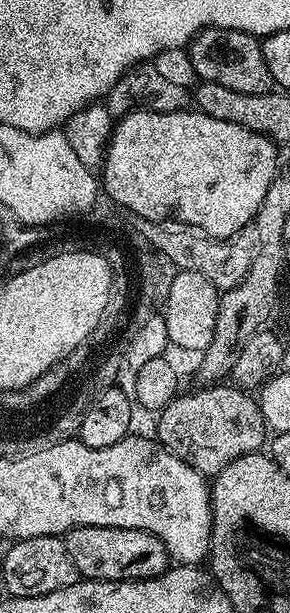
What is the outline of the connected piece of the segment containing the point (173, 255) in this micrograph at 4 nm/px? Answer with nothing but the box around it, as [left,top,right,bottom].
[135,218,257,292]

